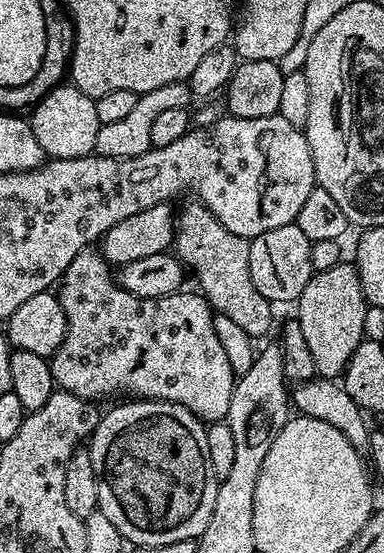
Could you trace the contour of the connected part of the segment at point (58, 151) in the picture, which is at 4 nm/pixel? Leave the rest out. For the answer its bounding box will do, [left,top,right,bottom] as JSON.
[28,82,101,160]

